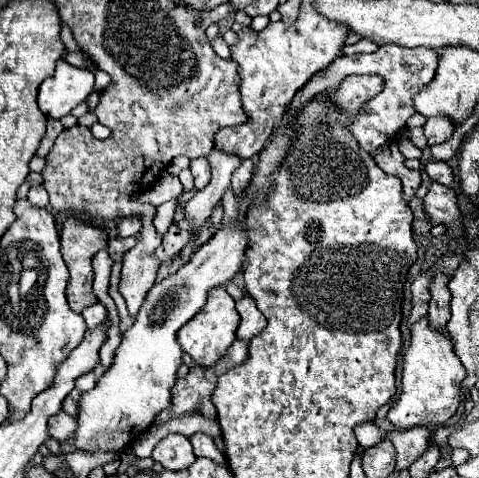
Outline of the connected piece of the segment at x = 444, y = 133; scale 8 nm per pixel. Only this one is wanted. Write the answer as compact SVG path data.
M431 116L431 118L427 118L423 130L425 130L425 138L427 138L429 146L435 146L435 144L447 142L453 136L455 124L443 116Z

